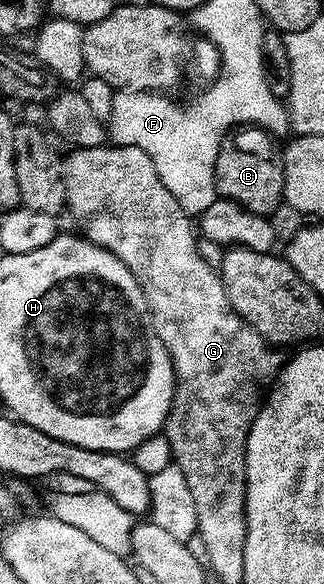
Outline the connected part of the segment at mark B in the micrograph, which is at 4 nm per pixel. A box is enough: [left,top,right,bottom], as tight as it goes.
[212,129,284,217]

